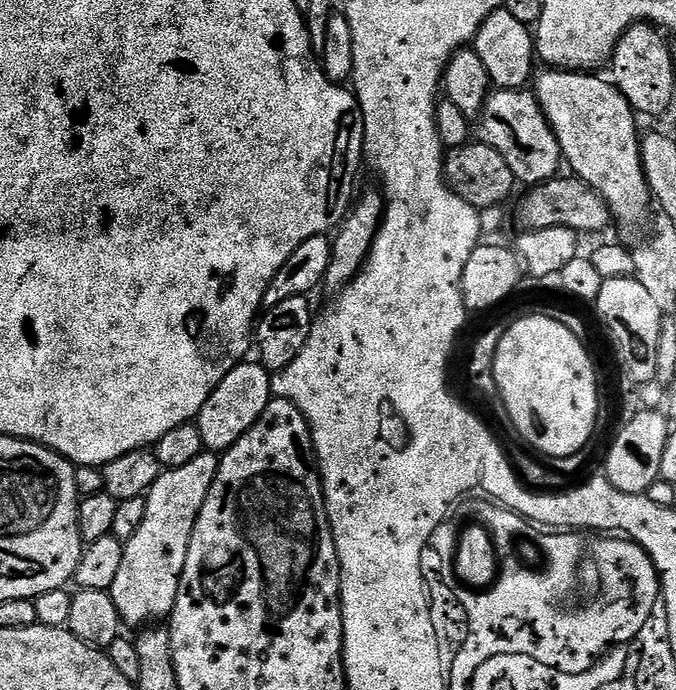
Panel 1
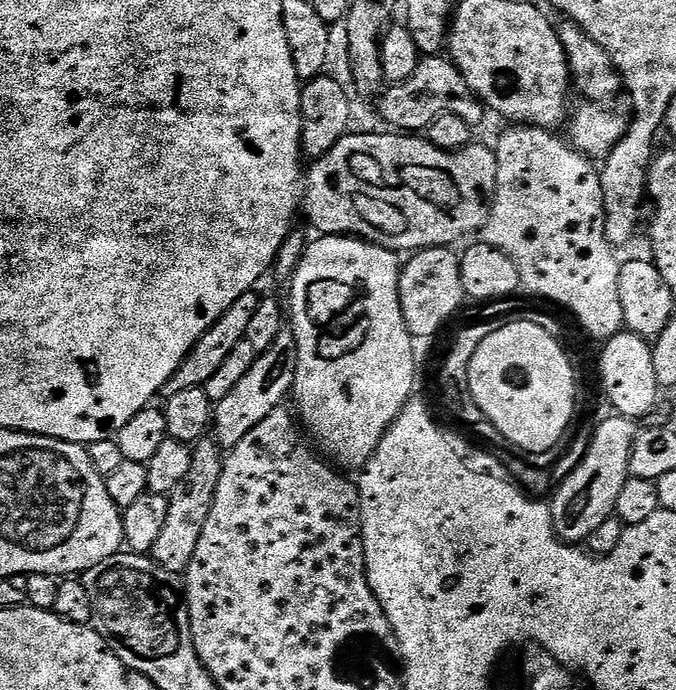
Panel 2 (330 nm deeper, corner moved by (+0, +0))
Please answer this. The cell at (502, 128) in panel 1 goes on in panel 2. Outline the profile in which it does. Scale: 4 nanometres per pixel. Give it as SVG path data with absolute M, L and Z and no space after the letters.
M444 54L424 56L418 70L414 70L410 78L385 87L379 100L380 116L388 123L385 125L404 134L423 133L438 117L447 112L462 118L462 122L479 126L484 120L484 112L486 113L485 105L470 90L458 66Z

